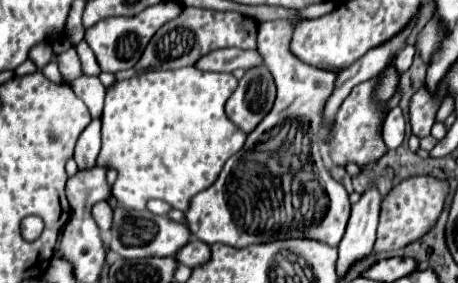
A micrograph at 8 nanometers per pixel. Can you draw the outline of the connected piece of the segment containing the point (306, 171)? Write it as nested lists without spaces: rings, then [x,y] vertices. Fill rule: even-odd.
[[[286,19],[266,21],[258,27],[258,53],[274,75],[278,95],[272,111],[256,125],[252,133],[248,133],[244,147],[224,163],[218,179],[208,189],[190,199],[190,205],[184,213],[186,225],[190,233],[206,245],[224,243],[234,247],[248,247],[252,243],[302,235],[320,237],[320,241],[328,241],[328,245],[338,245],[344,235],[350,217],[348,193],[330,177],[320,155],[320,109],[324,109],[324,101],[328,99],[328,93],[332,93],[336,73],[312,67],[294,57],[290,51],[292,33],[294,27]]]

